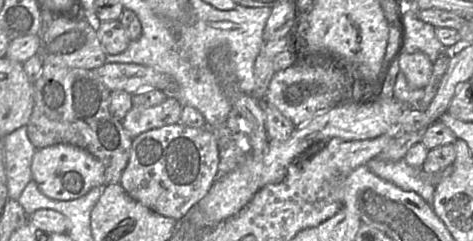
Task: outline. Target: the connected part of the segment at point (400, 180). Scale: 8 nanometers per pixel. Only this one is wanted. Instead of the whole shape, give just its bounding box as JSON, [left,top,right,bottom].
[368,159,436,205]

